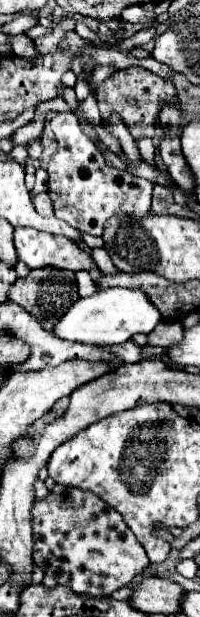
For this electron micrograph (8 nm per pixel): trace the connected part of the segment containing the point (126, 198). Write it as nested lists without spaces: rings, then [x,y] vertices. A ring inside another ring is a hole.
[[[73,111],[55,113],[51,119],[51,129],[57,137],[59,147],[47,167],[49,173],[47,191],[55,205],[55,215],[59,219],[67,221],[71,227],[83,233],[101,237],[105,223],[111,217],[121,217],[121,215],[145,217],[149,213],[153,183],[135,177],[131,173],[123,173],[119,169],[107,167],[95,143],[89,143],[89,137],[81,129],[81,123]]]

